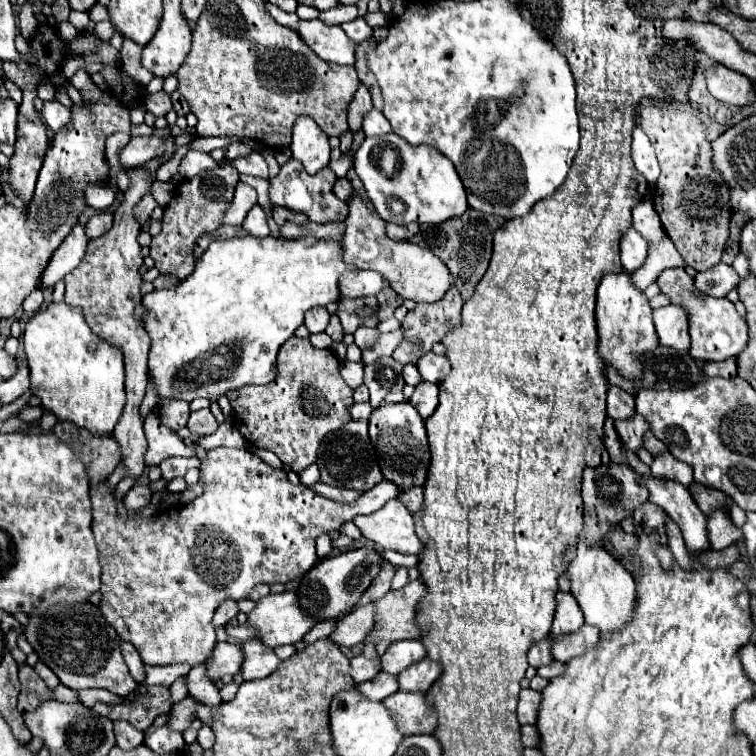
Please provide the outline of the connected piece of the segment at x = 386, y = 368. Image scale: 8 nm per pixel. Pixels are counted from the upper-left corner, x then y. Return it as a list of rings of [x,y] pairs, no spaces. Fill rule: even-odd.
[[[380,357],[376,363],[372,363],[372,365],[366,365],[366,367],[364,367],[364,385],[370,389],[370,405],[376,409],[388,393],[402,391],[402,387],[404,387],[404,379],[402,379],[402,365],[400,365],[398,361],[394,361],[392,357]]]

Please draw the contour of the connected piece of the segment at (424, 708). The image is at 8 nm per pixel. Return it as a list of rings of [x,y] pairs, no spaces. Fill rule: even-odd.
[[[398,691],[384,699],[384,705],[398,717],[398,725],[406,735],[432,733],[438,727],[438,713],[428,703],[426,693]]]

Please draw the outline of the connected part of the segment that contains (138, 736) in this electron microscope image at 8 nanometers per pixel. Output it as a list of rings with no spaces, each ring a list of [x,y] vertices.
[[[114,721],[114,731],[116,731],[116,745],[122,749],[136,749],[144,743],[144,733],[134,729],[128,721]]]

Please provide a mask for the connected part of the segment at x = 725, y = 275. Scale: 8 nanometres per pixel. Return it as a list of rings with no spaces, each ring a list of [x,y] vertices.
[[[718,263],[714,267],[710,267],[708,271],[702,271],[694,277],[696,287],[706,293],[706,295],[714,295],[714,297],[726,297],[732,289],[738,287],[740,277],[734,271],[732,265],[726,263]]]

